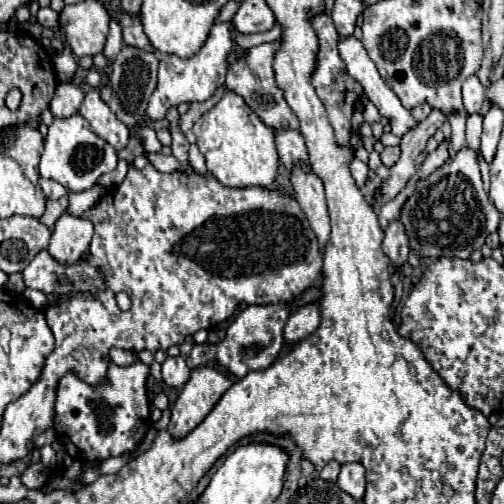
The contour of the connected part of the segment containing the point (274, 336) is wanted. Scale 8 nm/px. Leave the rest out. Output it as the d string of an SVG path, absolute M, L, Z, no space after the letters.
M269 304L269 306L249 306L249 308L245 308L233 320L233 324L227 330L227 336L221 342L205 344L203 348L199 344L193 344L193 350L187 356L187 366L191 370L195 370L195 368L199 368L199 362L205 364L209 360L217 360L219 366L223 366L227 372L231 372L237 378L243 378L251 370L269 368L283 348L283 326L285 326L289 314L291 314L291 310L289 310L287 304Z

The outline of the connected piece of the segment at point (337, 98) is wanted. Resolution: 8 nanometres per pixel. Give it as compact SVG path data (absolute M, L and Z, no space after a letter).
M319 14L319 16L311 18L311 24L313 24L313 30L317 32L317 38L319 38L317 68L313 70L311 84L317 90L317 96L323 100L325 108L327 108L327 116L329 116L331 126L335 130L335 144L337 146L349 146L351 116L355 112L357 100L363 96L363 90L361 90L361 84L347 74L345 66L341 66L341 56L337 54L337 30L335 30L335 24L333 24L331 16Z

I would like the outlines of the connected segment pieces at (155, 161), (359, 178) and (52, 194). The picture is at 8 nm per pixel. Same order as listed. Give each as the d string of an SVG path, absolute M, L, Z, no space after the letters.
M147 154L149 162L161 170L161 172L173 172L173 170L179 170L181 164L173 158L173 156L165 156L165 154Z
M353 158L353 162L351 162L349 170L351 170L351 176L353 176L355 184L357 184L357 186L361 188L361 186L363 186L363 184L367 182L367 174L369 174L369 166L367 166L367 164L363 164L361 160Z
M41 178L41 180L39 180L39 186L41 186L43 196L45 196L47 200L59 200L61 196L69 194L69 190L65 190L65 186L61 186L61 184L55 182L55 180L45 180L45 178Z

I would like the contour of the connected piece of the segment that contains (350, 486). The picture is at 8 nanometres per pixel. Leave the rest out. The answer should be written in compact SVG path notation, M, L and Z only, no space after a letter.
M359 462L343 464L341 474L337 478L337 486L351 494L355 500L361 500L365 494L365 468Z

